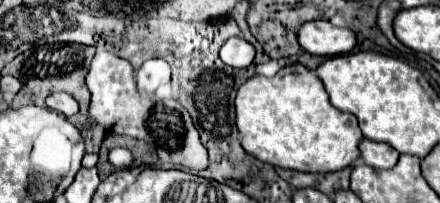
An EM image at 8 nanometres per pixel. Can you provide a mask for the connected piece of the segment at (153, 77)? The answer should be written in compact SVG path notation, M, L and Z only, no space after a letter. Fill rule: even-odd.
M148 59L136 75L142 93L154 93L160 85L170 83L170 65L164 59Z

